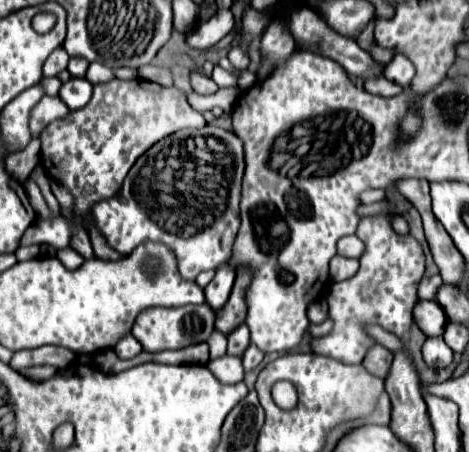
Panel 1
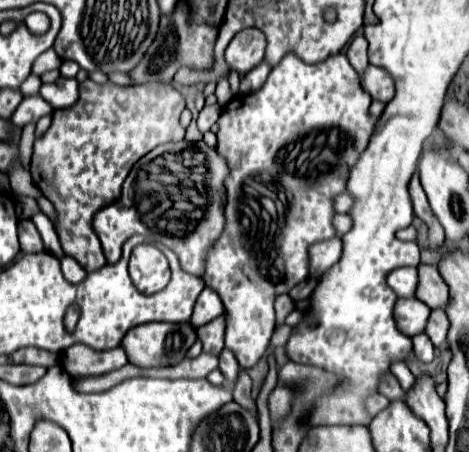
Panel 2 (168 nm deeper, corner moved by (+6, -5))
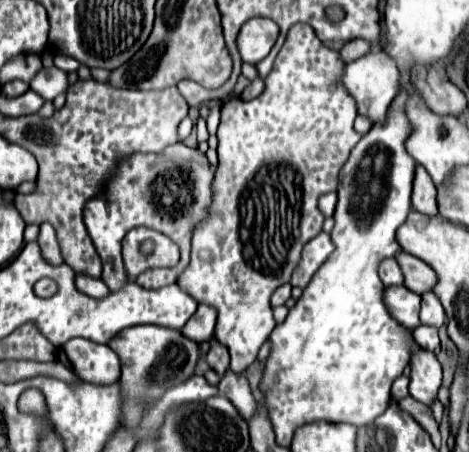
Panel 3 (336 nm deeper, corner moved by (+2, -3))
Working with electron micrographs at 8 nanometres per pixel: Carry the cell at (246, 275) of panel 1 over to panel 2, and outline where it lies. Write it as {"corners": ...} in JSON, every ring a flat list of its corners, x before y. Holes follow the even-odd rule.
{"corners":[[220,315,216,319,212,319,210,323,202,325,196,329,198,331,198,339,204,345,204,351,220,355,220,351,224,349,224,331,226,331,226,317]]}

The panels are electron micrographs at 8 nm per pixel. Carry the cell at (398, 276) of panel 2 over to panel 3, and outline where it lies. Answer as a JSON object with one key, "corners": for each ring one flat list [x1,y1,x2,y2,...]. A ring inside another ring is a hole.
{"corners":[[388,257,388,259,380,261,378,275,380,275,380,279,382,279,382,283,386,287,390,287,390,285,402,285,404,283,402,271,400,271,400,267,398,267,398,263,396,263,394,257]]}

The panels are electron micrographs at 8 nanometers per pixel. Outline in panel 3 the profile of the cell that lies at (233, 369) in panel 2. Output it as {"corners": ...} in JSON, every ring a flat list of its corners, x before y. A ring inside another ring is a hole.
{"corners":[[226,371,226,375,218,383,218,391,220,391,222,397,226,397,236,407,236,411,246,421,250,421,256,415,256,401,254,401,254,397,250,393,248,381,242,375]]}

